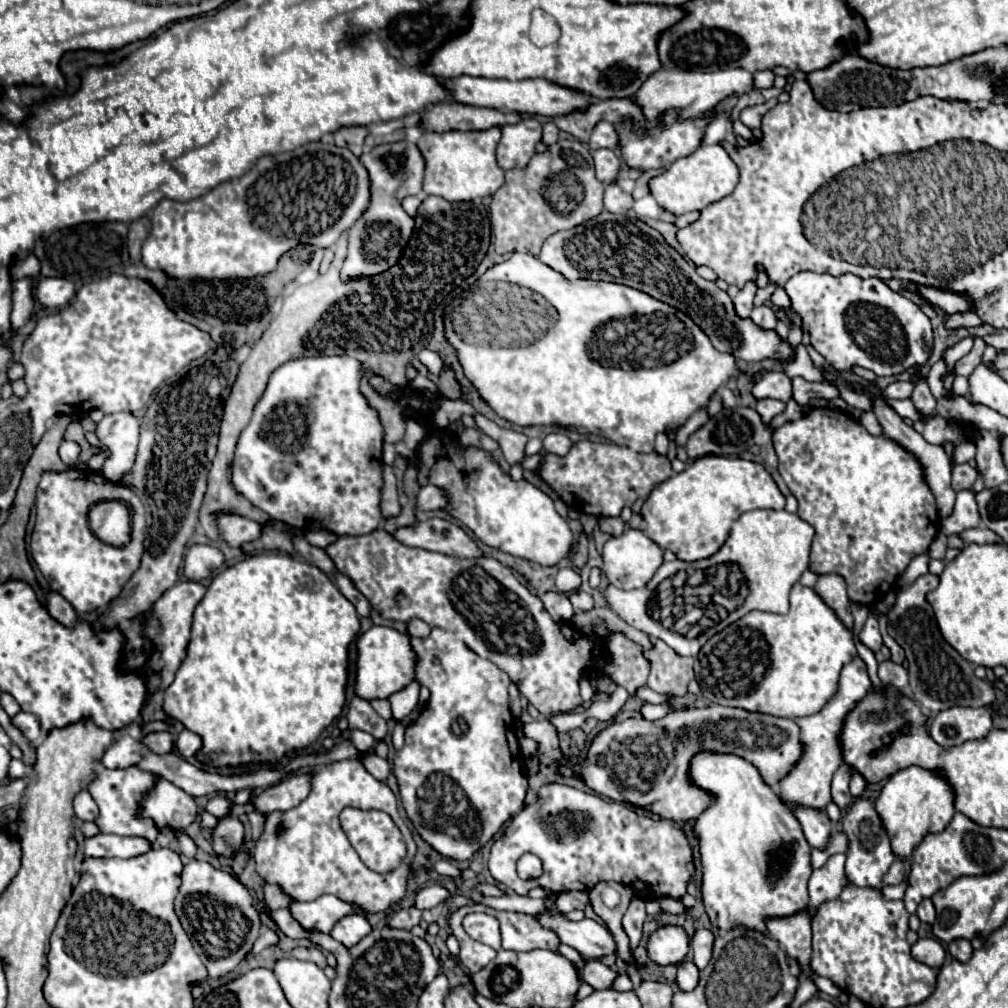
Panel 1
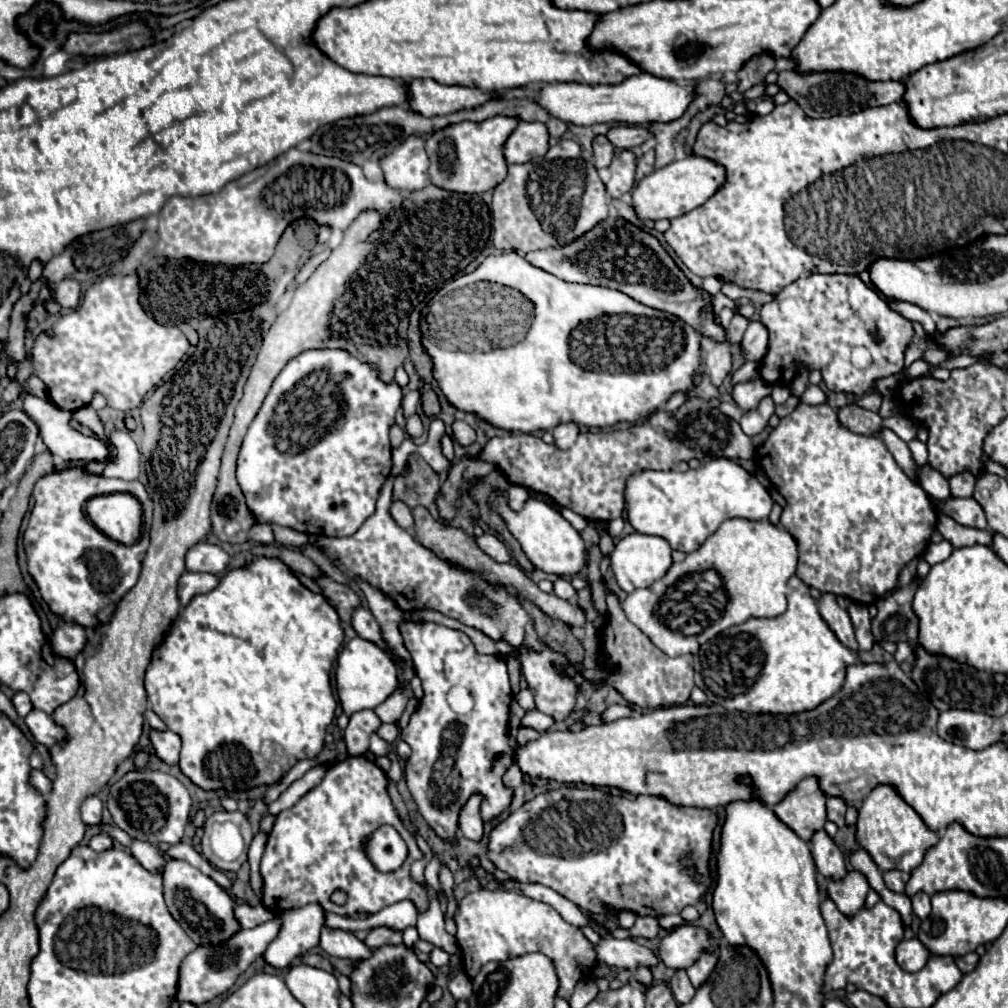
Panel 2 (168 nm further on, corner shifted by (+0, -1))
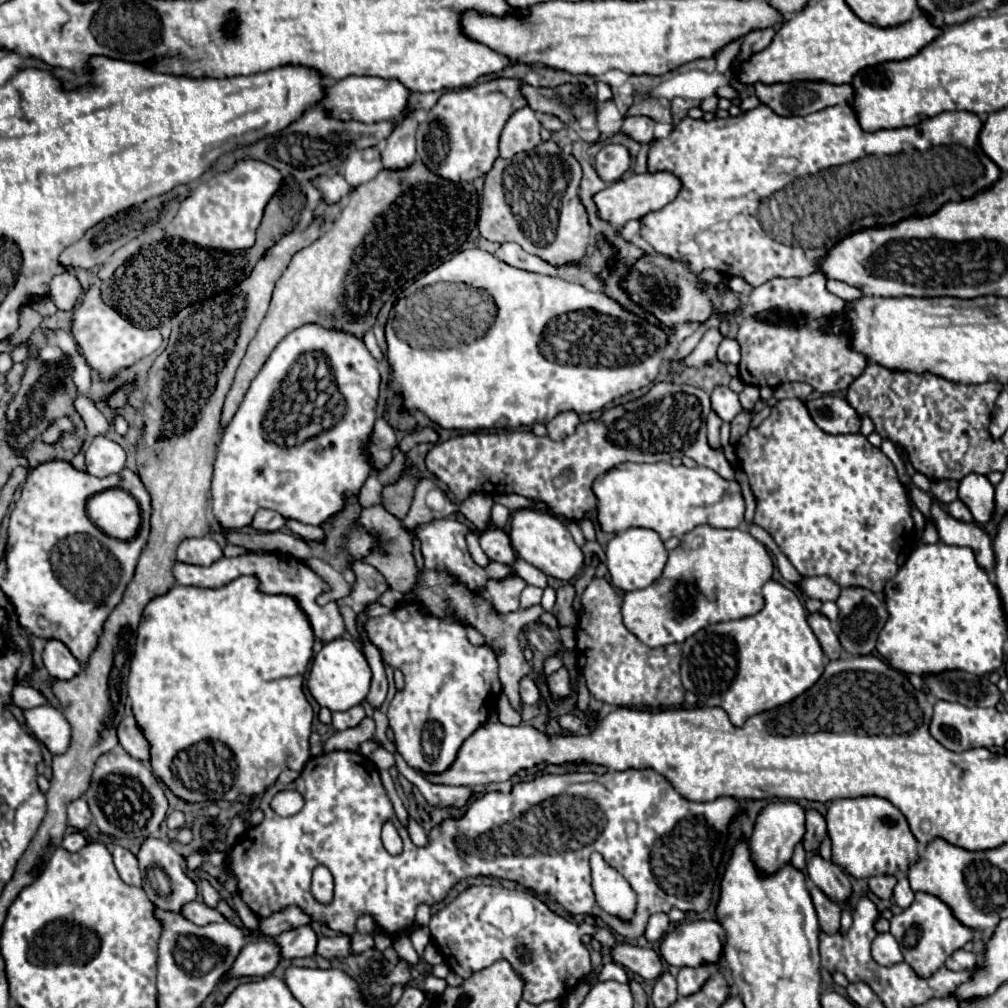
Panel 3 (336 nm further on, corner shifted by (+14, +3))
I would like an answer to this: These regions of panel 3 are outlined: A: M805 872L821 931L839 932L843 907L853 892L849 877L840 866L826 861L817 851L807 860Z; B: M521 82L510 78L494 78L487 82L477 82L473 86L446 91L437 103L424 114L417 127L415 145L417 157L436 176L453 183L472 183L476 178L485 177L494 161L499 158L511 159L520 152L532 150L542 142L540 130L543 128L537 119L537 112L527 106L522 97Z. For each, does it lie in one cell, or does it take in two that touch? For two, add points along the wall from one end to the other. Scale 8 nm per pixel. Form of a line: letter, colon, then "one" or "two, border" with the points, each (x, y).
A: two, border (810, 884), (815, 884), (831, 899), (843, 906)
B: two, border (526, 106), (520, 107), (503, 125), (498, 139), (499, 156)

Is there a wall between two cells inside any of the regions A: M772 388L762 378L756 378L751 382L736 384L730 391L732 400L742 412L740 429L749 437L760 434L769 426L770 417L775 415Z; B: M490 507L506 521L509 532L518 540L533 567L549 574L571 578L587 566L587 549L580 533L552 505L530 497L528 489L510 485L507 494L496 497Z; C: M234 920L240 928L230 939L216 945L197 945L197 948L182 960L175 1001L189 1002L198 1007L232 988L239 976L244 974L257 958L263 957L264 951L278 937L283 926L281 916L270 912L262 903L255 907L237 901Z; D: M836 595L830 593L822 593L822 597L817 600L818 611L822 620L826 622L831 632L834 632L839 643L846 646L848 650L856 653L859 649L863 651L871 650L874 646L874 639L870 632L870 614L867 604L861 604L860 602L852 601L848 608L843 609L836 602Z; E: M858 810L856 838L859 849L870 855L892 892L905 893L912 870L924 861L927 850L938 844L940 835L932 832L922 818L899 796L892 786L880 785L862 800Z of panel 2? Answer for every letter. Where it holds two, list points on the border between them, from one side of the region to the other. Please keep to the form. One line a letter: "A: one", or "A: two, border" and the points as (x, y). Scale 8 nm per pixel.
A: two, border (770, 395), (766, 395), (752, 410), (742, 413)
B: two, border (505, 495), (507, 505), (514, 511), (520, 510), (529, 496)
C: two, border (275, 915), (253, 927), (240, 928)
D: two, border (845, 609), (853, 625), (855, 640), (859, 648)
E: two, border (882, 873), (890, 869), (901, 869), (910, 873)

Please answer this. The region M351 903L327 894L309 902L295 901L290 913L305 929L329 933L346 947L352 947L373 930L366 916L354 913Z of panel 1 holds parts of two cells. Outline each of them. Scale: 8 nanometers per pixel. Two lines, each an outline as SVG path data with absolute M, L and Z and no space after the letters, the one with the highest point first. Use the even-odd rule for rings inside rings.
M332 894L322 895L309 902L295 901L289 908L290 913L305 929L318 929L329 934L342 917L354 914L354 909L353 904Z
M354 913L342 917L342 919L334 925L330 935L332 935L336 941L342 943L342 945L352 947L372 930L373 926L366 916Z

